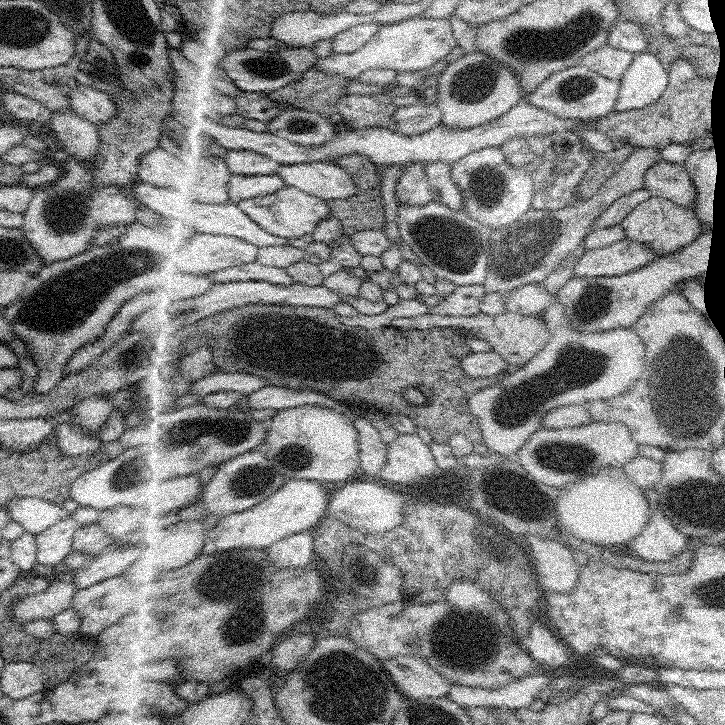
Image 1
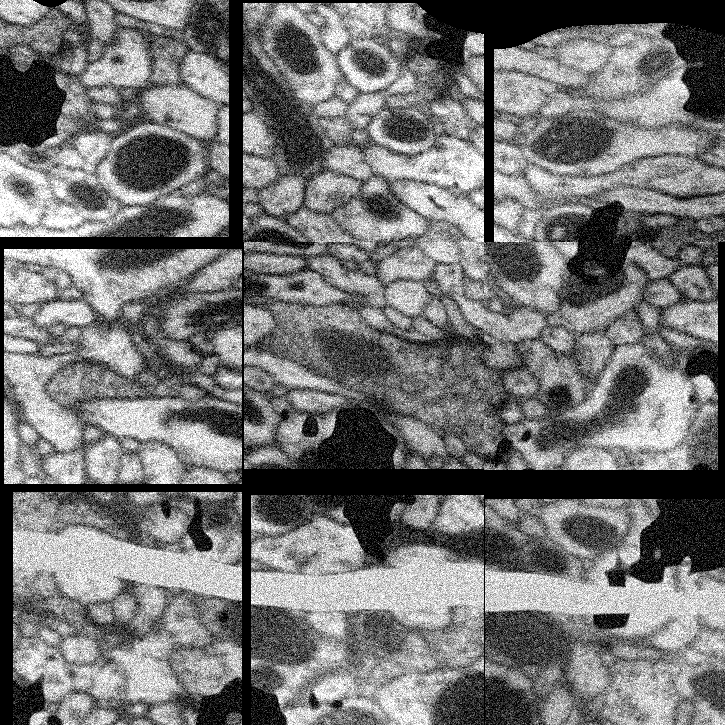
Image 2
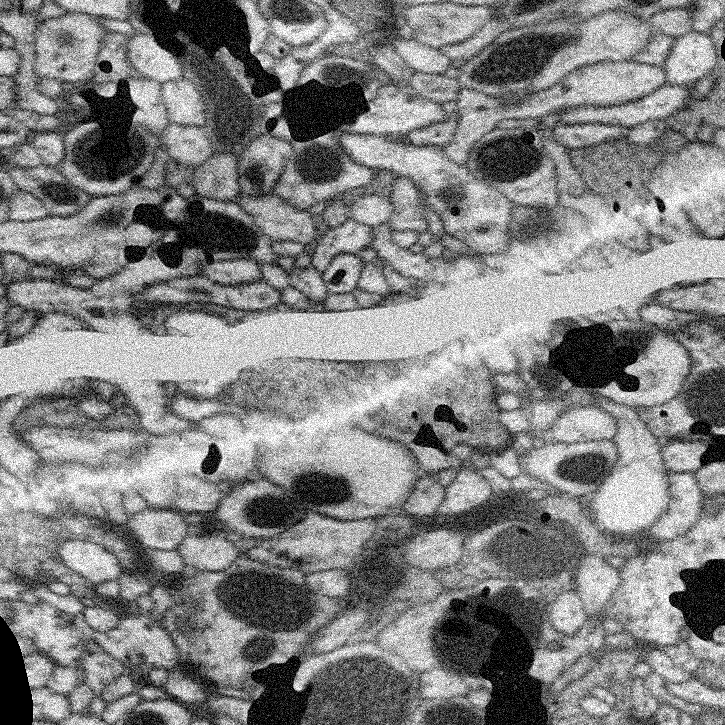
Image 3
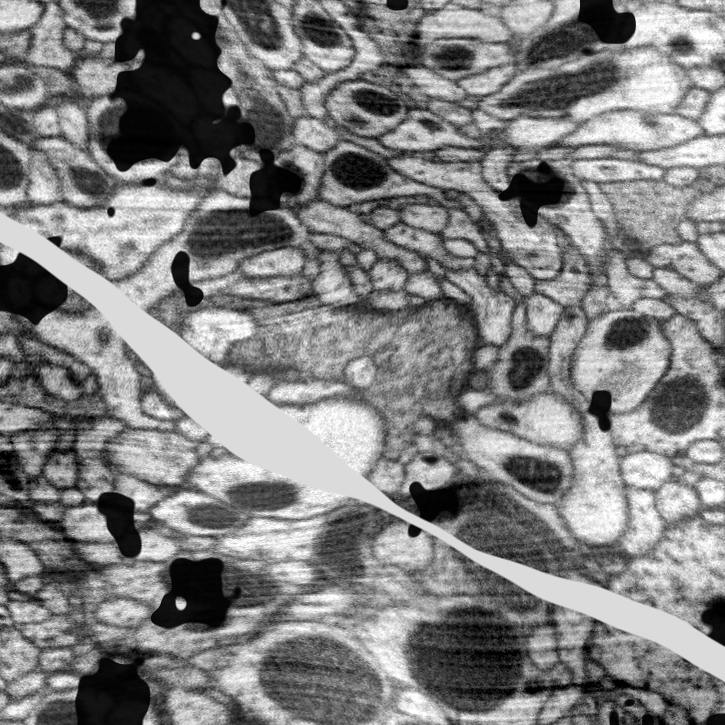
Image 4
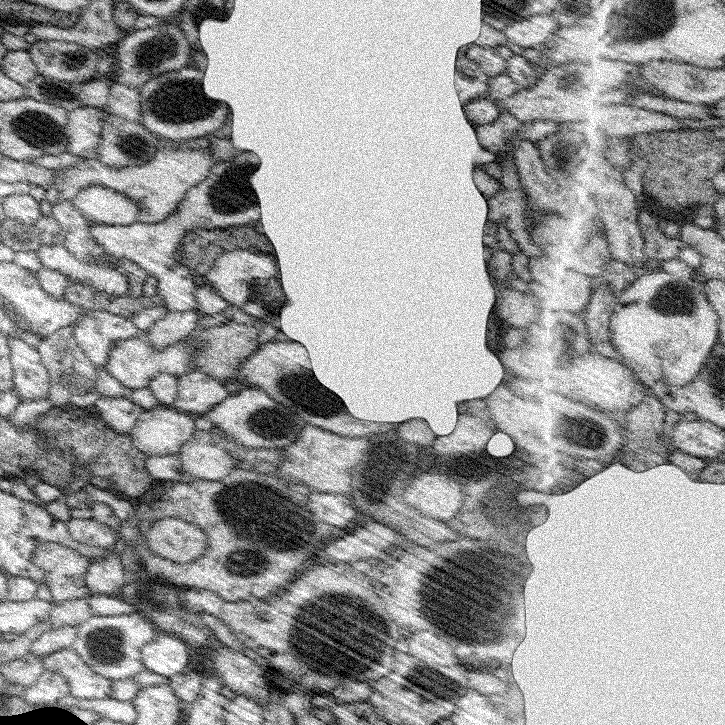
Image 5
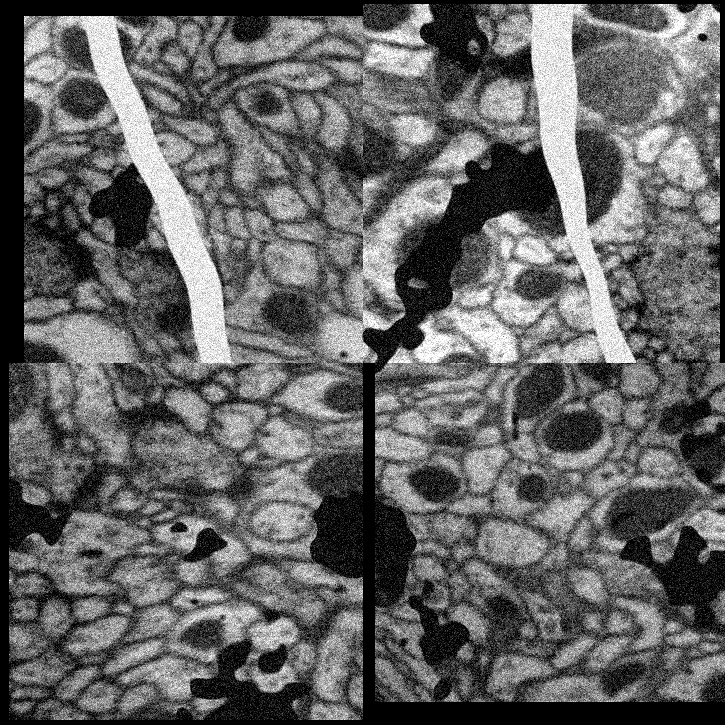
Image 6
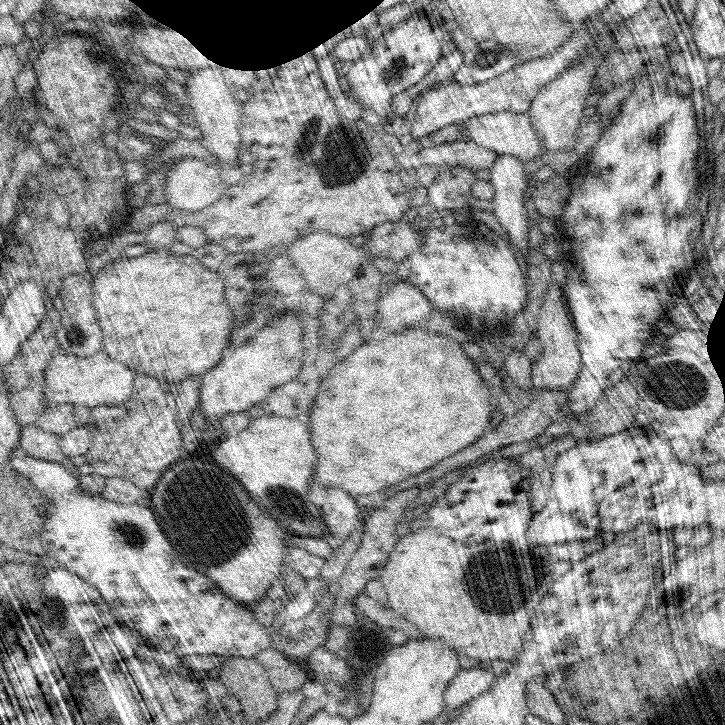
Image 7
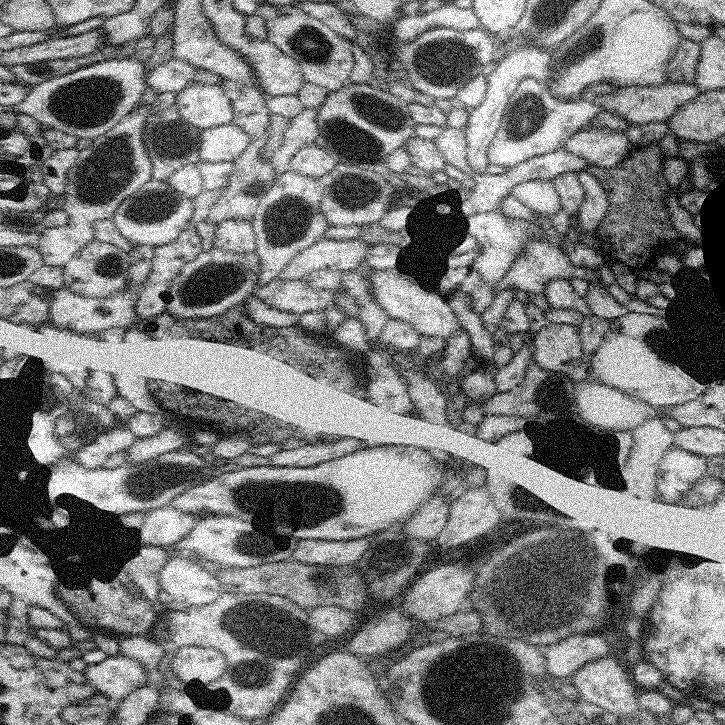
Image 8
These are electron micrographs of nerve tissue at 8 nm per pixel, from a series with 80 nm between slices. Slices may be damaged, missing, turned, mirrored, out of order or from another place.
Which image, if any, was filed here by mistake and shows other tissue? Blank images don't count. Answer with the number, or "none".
7

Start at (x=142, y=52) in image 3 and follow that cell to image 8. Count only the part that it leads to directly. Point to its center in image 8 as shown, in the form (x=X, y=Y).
(x=205, y=105)

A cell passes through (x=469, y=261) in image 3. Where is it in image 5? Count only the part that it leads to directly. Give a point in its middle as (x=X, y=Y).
(x=517, y=309)

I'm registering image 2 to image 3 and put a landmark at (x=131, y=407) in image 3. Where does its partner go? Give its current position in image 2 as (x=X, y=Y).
(x=168, y=377)

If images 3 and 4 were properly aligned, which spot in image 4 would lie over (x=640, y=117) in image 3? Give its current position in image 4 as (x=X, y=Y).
(x=671, y=162)

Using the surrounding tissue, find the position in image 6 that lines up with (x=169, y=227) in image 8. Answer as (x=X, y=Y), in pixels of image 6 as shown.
(x=593, y=455)

